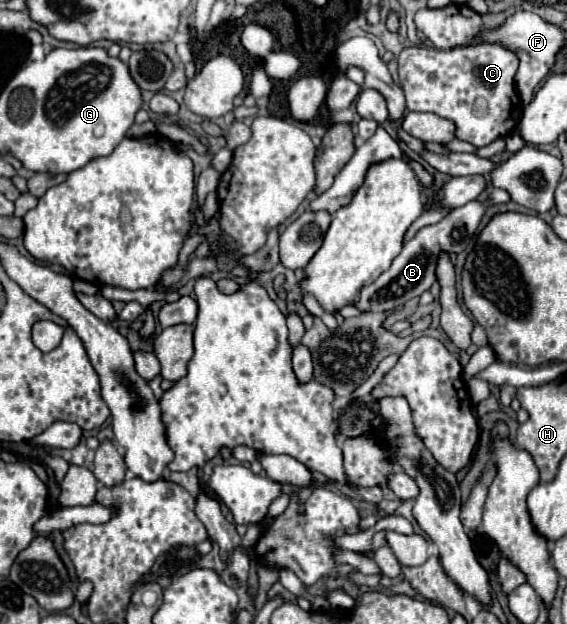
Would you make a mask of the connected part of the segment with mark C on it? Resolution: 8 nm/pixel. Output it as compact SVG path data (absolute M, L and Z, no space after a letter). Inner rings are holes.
M478 43L446 51L406 47L398 55L400 87L410 111L430 111L456 123L456 137L476 147L492 143L496 137L512 133L518 125L516 107L520 95L514 85L518 55L500 43Z

